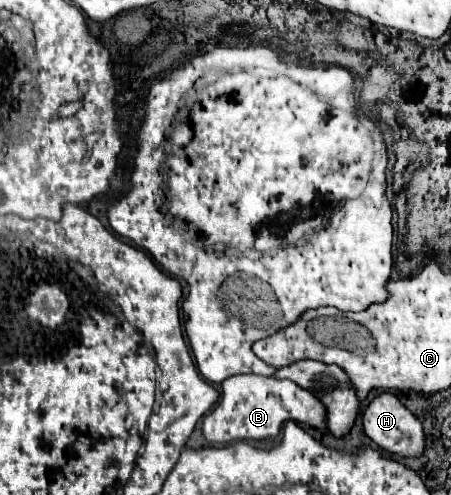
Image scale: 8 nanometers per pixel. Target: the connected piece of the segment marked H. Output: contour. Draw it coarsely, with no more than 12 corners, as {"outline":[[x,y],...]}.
{"outline":[[382,392],[362,412],[364,432],[384,450],[418,456],[422,422]]}

